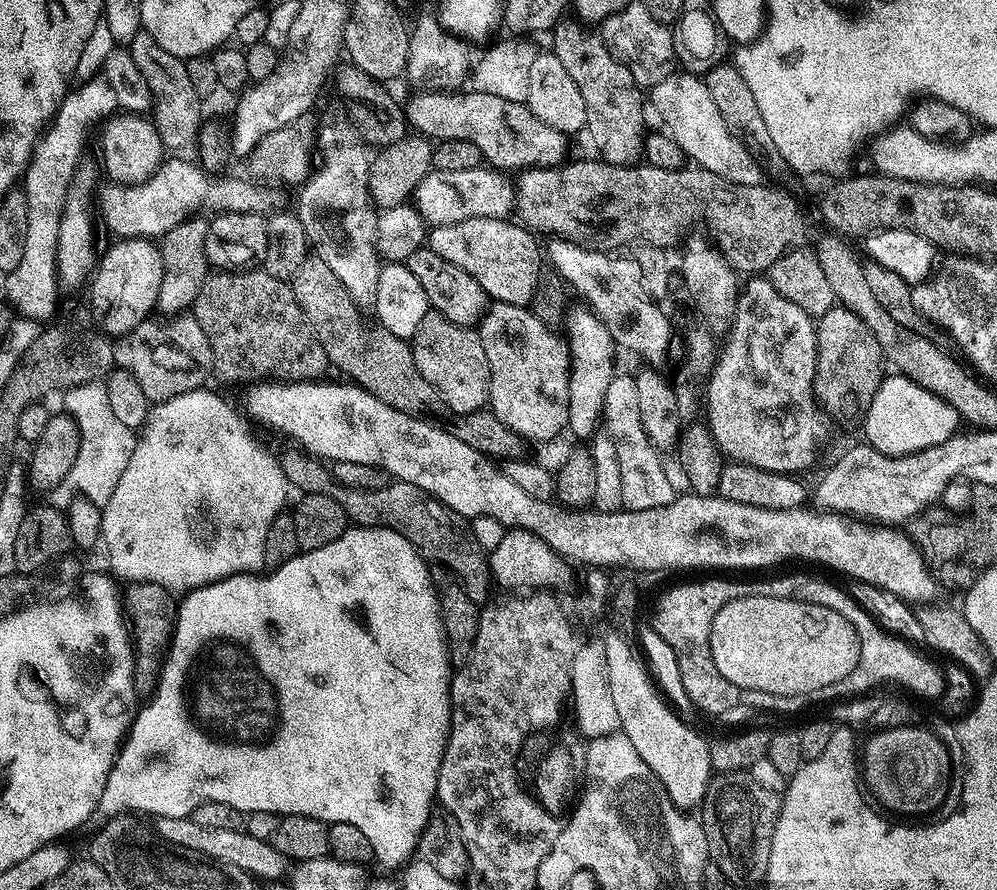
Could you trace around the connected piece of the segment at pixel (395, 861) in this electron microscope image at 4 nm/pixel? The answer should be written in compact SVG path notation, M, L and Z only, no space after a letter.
M359 526L349 527L348 531L342 534L330 546L315 548L309 552L301 551L300 555L290 558L280 568L271 569L267 574L241 574L239 576L227 576L225 580L219 580L213 584L207 584L201 588L193 588L190 592L183 593L181 602L174 612L174 627L170 632L170 643L167 645L166 653L168 657L164 660L164 665L160 668L160 677L156 680L156 693L145 702L140 708L140 713L133 715L130 720L130 727L119 746L119 751L115 754L112 762L112 768L108 771L108 777L102 790L100 807L102 814L108 814L112 818L119 817L120 812L145 812L148 816L155 818L182 818L191 817L192 811L198 806L202 806L208 800L210 802L220 802L238 810L241 814L250 812L274 812L277 816L309 816L318 818L325 824L337 824L338 822L350 822L350 826L358 826L362 834L374 846L374 860L378 865L385 864L388 868L396 868L407 865L413 859L417 851L420 835L428 817L434 810L434 801L436 800L436 787L438 786L438 770L442 762L444 753L444 741L448 735L448 726L450 724L450 714L452 713L452 703L450 694L452 686L450 683L450 665L448 662L448 643L444 640L444 631L440 621L440 597L436 594L436 586L432 583L432 572L423 556L417 554L414 546L389 528L361 528Z

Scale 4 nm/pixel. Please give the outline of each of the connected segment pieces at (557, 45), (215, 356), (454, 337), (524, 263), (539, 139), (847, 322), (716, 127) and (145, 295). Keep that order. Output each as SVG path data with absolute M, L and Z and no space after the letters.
M580 18L564 19L557 19L551 25L552 44L550 44L550 51L558 58L558 62L562 62L563 68L570 73L570 78L574 78L574 83L578 86L579 92L582 93L582 99L586 101L584 126L586 136L592 139L592 144L596 147L595 155L608 164L635 165L641 159L646 136L644 126L645 93L642 91L641 85L636 83L634 74L630 74L628 67L609 50L603 35L597 29L596 32L592 29L595 27L589 26Z
M263 270L213 271L202 282L198 298L192 304L191 315L196 317L202 334L212 347L212 371L215 379L228 384L247 382L268 382L275 378L280 382L299 382L301 380L320 380L330 365L316 335L306 322L302 310L292 293L289 281L274 278Z
M430 310L422 322L418 322L418 330L414 330L410 343L418 374L434 386L449 413L456 412L452 414L462 417L479 412L487 405L490 366L486 362L486 350L482 350L480 333L475 327L455 324Z
M470 218L466 222L432 228L426 244L438 258L462 266L493 301L523 308L531 305L542 267L542 248L540 244L536 245L535 239L537 237L523 224L511 219Z
M424 90L405 106L403 115L413 133L427 136L433 142L461 140L474 145L491 167L501 170L516 168L554 168L565 163L569 140L565 133L546 126L534 118L527 103L507 101L494 94L468 90L465 96L456 90Z
M834 306L826 310L815 321L816 325L816 345L820 351L816 355L816 395L821 403L835 416L856 416L868 411L870 402L878 390L880 381L886 375L886 361L882 354L882 346L878 344L878 338L862 322L858 314L843 306Z
M683 70L673 71L672 75L650 89L650 102L658 106L667 135L687 159L689 156L693 160L693 165L718 174L718 178L732 184L754 186L761 183L761 161L745 144L738 142L730 130L726 130L726 122L722 122L722 114L718 114L718 106L714 106L714 98L710 98L710 90L706 90L699 75Z
M120 238L113 248L103 249L90 277L90 311L101 332L109 337L127 337L156 308L158 286L162 286L162 254L159 243L148 238Z

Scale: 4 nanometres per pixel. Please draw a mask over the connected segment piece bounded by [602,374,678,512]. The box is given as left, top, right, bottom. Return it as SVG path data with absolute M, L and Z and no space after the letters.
M613 375L604 385L603 427L613 436L618 446L618 470L622 470L622 502L629 512L665 508L678 493L666 482L660 453L648 440L642 426L642 413L638 411L636 376Z

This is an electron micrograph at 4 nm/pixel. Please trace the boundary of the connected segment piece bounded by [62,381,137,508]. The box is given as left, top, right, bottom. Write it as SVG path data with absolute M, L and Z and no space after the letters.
M103 381L69 389L62 400L65 406L63 409L74 420L80 438L78 455L74 466L71 467L69 483L84 495L81 497L102 508L109 501L123 471L129 465L130 458L133 457L137 441L135 431L114 418Z

